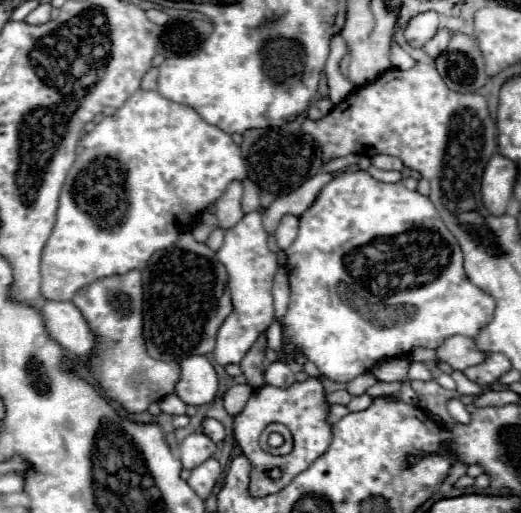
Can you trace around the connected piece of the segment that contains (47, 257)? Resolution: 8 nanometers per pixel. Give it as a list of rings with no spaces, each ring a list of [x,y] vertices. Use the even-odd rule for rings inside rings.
[[[137,90],[113,116],[103,118],[77,146],[77,158],[67,174],[59,198],[57,224],[41,258],[41,296],[47,300],[71,300],[75,292],[97,278],[143,270],[153,252],[169,248],[181,232],[187,232],[197,216],[215,204],[229,182],[243,180],[245,164],[241,146],[227,132],[205,122],[195,108],[167,100],[159,92]]]

